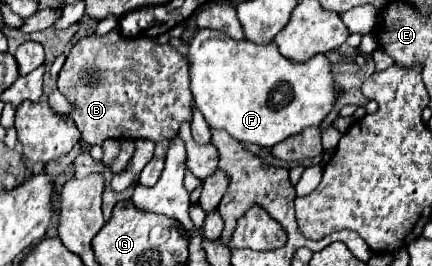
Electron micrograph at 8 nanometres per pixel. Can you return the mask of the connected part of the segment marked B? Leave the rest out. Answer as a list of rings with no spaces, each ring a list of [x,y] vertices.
[[[111,29],[107,35],[103,37],[97,37],[97,35],[89,35],[89,37],[83,37],[79,39],[71,53],[67,55],[67,61],[59,73],[59,79],[57,79],[57,87],[59,91],[75,103],[75,111],[69,115],[77,129],[81,131],[81,137],[89,143],[89,145],[101,145],[105,139],[149,139],[153,143],[161,143],[161,141],[171,141],[173,135],[179,133],[179,127],[181,123],[191,123],[193,121],[193,97],[191,97],[191,91],[189,91],[189,73],[187,73],[187,59],[183,53],[179,53],[175,47],[171,45],[157,45],[151,37],[137,37],[137,39],[125,39],[119,35],[119,29]]]

